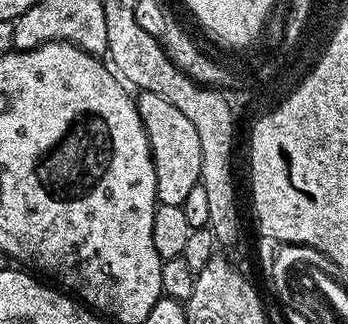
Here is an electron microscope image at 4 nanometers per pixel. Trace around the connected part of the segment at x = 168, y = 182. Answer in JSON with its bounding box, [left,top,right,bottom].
[135,91,202,207]

